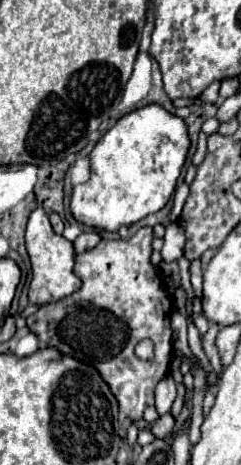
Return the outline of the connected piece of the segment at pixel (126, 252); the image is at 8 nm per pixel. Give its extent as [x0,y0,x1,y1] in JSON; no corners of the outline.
[27,227,173,419]

